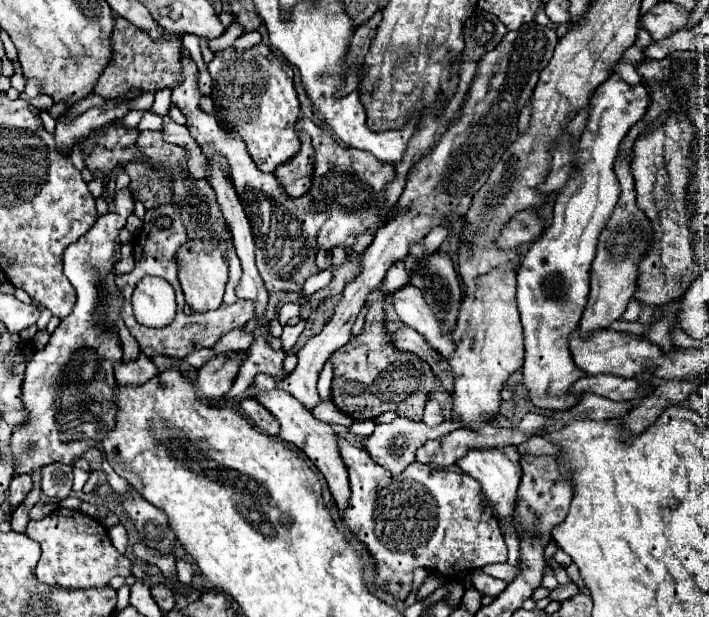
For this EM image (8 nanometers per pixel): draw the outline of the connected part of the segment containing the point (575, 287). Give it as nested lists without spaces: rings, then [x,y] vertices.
[[[610,75],[592,95],[592,111],[588,125],[580,137],[580,151],[578,151],[578,169],[560,197],[556,197],[554,205],[554,223],[542,233],[540,239],[532,243],[528,253],[524,255],[520,269],[518,269],[518,311],[524,327],[524,345],[526,345],[526,359],[524,359],[524,385],[532,393],[532,403],[540,409],[568,409],[578,401],[578,395],[568,395],[570,385],[580,379],[580,369],[576,369],[572,355],[568,351],[568,333],[572,333],[582,317],[582,309],[588,299],[588,273],[590,263],[596,253],[596,241],[604,223],[614,211],[614,205],[620,195],[620,185],[614,175],[614,159],[618,156],[619,147],[628,133],[628,129],[646,113],[648,105],[648,91],[644,85],[630,87],[620,81],[616,75]]]

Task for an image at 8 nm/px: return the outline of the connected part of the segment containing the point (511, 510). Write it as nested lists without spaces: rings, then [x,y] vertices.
[[[502,447],[502,449],[486,449],[486,451],[468,451],[462,459],[458,459],[458,467],[470,475],[472,479],[480,481],[482,487],[482,495],[484,495],[484,503],[486,507],[492,511],[492,515],[500,521],[500,523],[508,523],[514,531],[514,535],[518,539],[522,539],[522,535],[516,531],[516,493],[518,493],[518,485],[520,485],[520,477],[522,477],[522,469],[520,469],[520,455],[516,451],[516,447]]]

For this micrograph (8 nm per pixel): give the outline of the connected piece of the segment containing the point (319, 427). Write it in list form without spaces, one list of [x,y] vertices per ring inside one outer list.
[[[274,387],[272,391],[256,391],[254,399],[264,405],[264,409],[268,409],[276,421],[280,423],[280,433],[278,437],[286,443],[292,443],[296,445],[300,451],[306,453],[306,457],[318,467],[318,471],[326,477],[328,481],[328,487],[330,487],[330,493],[332,497],[336,499],[336,505],[340,509],[340,513],[344,511],[346,503],[348,503],[348,497],[350,497],[350,487],[348,487],[348,473],[346,473],[346,467],[344,467],[344,461],[340,457],[340,451],[338,451],[338,445],[336,445],[336,435],[334,435],[334,429],[328,425],[328,423],[322,423],[318,419],[314,419],[314,415],[304,407],[300,405],[300,401],[296,401],[290,393],[284,393],[284,389],[278,389]]]

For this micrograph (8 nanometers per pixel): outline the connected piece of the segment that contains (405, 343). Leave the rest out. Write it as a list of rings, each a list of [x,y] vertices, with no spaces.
[[[400,325],[394,333],[392,333],[392,343],[396,345],[396,349],[404,349],[404,351],[412,351],[412,353],[416,353],[420,359],[424,359],[430,367],[432,367],[432,371],[436,373],[436,377],[440,377],[440,381],[442,381],[442,385],[444,385],[444,389],[448,391],[448,393],[452,393],[452,381],[450,381],[450,373],[446,371],[448,367],[446,367],[446,363],[442,361],[442,357],[424,341],[424,337],[420,335],[420,333],[416,333],[412,327],[408,327],[408,325]]]

